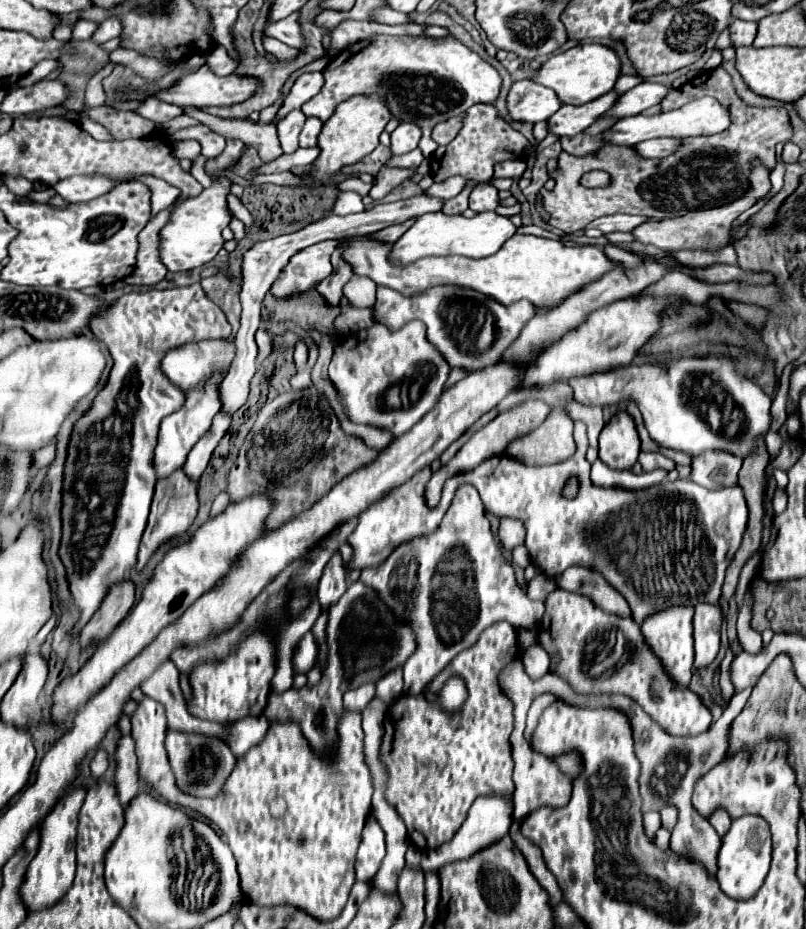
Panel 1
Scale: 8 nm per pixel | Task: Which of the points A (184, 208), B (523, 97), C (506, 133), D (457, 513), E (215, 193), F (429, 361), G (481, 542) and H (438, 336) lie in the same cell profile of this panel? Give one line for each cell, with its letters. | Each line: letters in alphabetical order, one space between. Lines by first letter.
A E
B
C
D G
F
H

